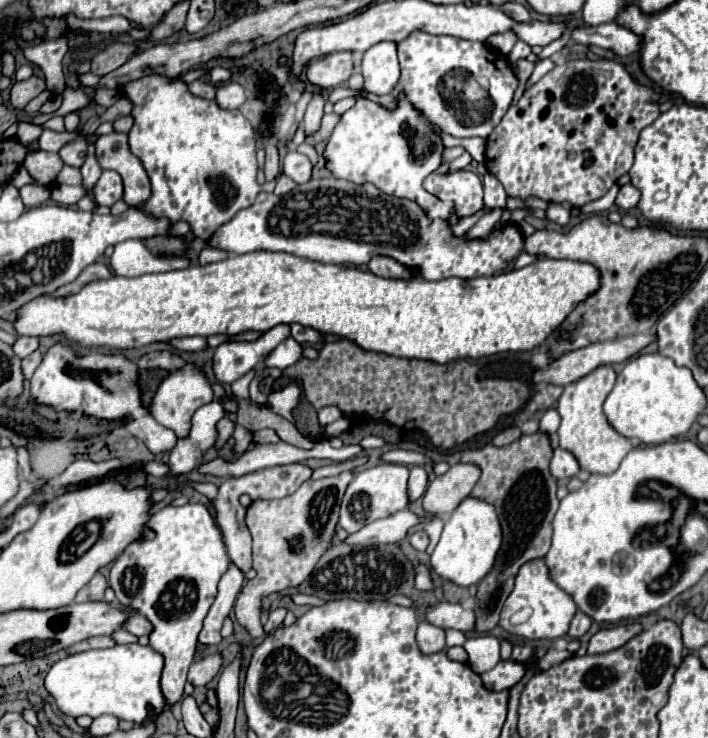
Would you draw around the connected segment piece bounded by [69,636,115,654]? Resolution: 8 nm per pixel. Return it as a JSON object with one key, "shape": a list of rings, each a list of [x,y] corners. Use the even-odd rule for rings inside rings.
{"shape":[[[95,636],[95,638],[89,638],[89,640],[83,640],[75,646],[69,648],[69,654],[71,652],[83,652],[83,650],[91,650],[91,648],[111,648],[115,646],[115,640],[111,636]]]}

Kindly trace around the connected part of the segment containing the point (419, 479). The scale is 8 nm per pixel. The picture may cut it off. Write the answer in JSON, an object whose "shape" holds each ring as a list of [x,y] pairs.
{"shape":[[[413,466],[409,482],[407,482],[409,502],[419,500],[425,494],[425,488],[427,488],[427,470],[423,466]]]}

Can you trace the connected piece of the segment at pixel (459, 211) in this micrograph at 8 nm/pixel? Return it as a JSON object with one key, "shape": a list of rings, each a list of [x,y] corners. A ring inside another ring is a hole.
{"shape":[[[457,170],[449,174],[429,174],[423,188],[443,202],[453,202],[457,218],[473,216],[483,210],[483,182],[471,170]]]}

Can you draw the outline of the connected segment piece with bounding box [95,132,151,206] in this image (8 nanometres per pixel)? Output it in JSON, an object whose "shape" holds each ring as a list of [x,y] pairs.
{"shape":[[[111,132],[101,136],[95,144],[97,160],[103,170],[115,170],[123,178],[125,196],[129,206],[137,206],[151,196],[151,182],[141,160],[129,150],[125,132]]]}

